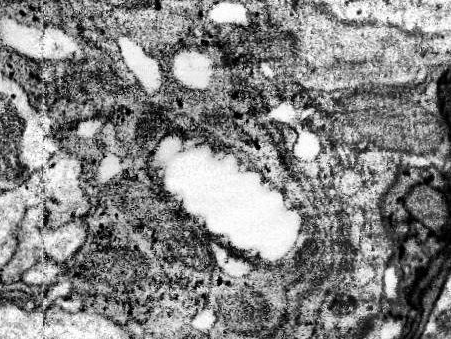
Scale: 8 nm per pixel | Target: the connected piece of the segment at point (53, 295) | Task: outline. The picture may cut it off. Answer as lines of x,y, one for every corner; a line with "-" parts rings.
67,279
63,282
56,283
49,287
48,293
46,293
46,298
50,302
54,302
58,298
65,298
70,295
73,289
72,282

